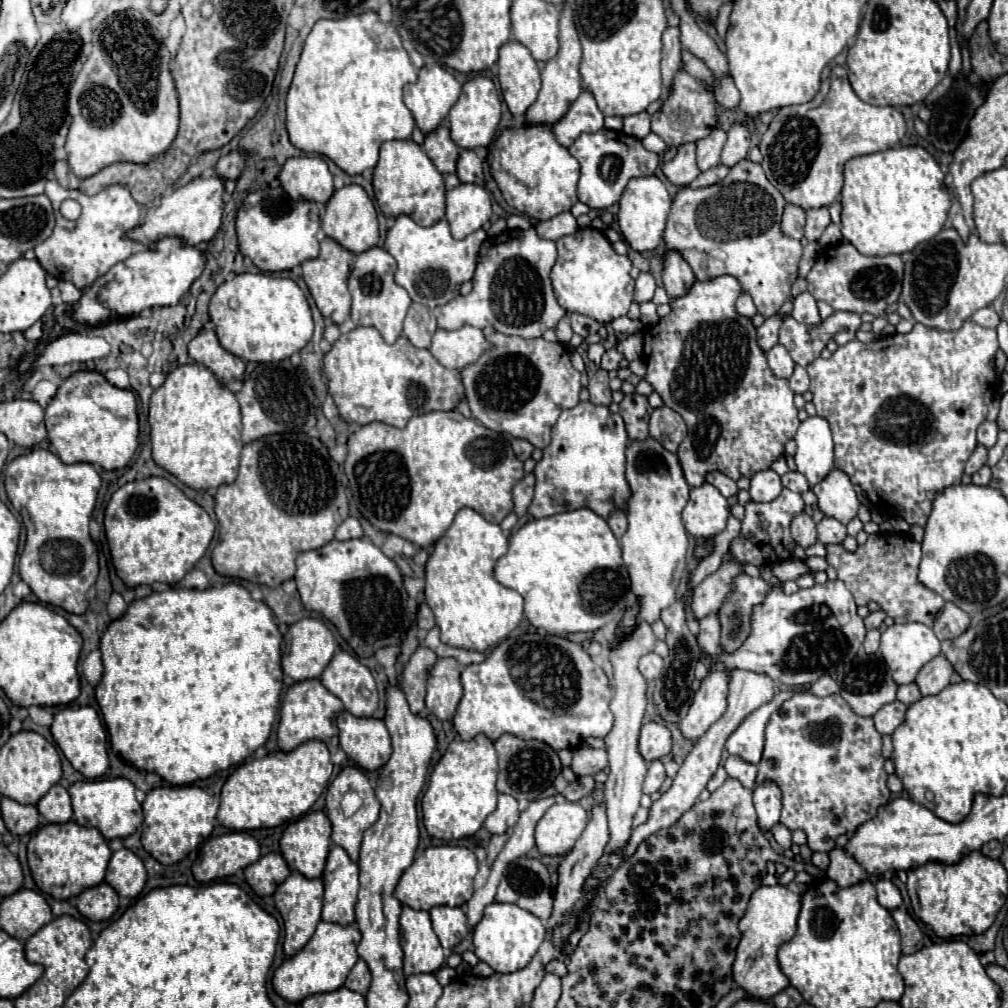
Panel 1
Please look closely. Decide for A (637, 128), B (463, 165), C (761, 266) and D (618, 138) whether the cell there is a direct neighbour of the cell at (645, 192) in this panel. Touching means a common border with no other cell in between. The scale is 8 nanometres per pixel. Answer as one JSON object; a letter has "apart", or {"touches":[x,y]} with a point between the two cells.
{"A":"apart","B":"apart","C":{"touches":[666,219]},"D":{"touches":[628,182]}}

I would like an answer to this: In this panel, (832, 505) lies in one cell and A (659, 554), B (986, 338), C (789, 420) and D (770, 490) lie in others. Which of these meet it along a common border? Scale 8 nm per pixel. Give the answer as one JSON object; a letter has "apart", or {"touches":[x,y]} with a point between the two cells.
{"A":"apart","B":{"touches":[848,477]},"C":"apart","D":"apart"}

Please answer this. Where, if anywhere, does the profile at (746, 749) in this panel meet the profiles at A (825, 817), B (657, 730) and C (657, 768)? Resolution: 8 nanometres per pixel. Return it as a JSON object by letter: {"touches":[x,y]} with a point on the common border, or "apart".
{"A":{"touches":[768,720]},"B":"apart","C":"apart"}

